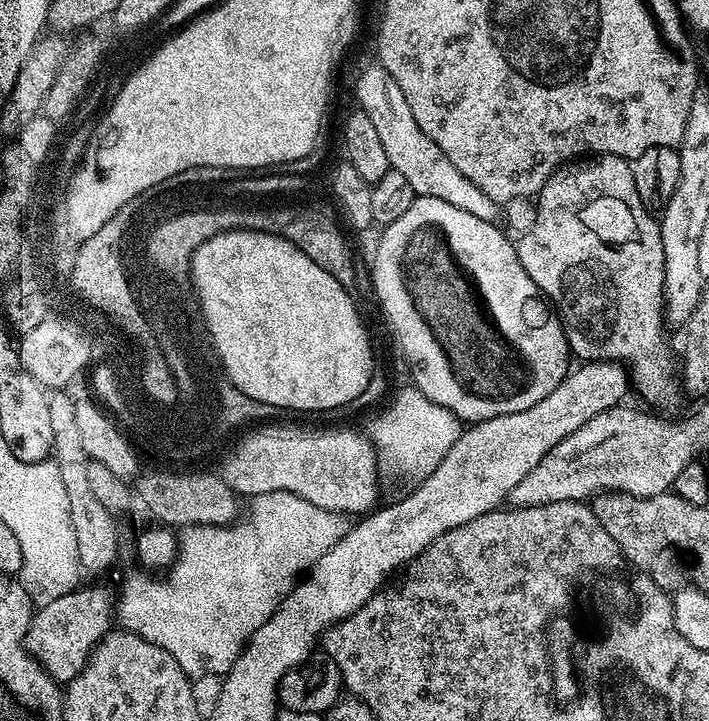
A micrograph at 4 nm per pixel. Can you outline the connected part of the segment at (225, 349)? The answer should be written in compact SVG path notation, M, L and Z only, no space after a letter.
M274 233L265 236L251 236L251 234L238 234L237 237L228 240L221 240L219 244L202 249L196 273L201 281L200 296L202 306L208 313L208 324L210 331L216 335L218 354L224 356L226 371L232 372L232 380L238 381L241 387L250 390L254 395L262 398L272 399L272 404L293 404L300 410L310 408L316 412L322 412L325 408L340 408L348 406L352 399L358 398L366 389L372 374L372 344L368 341L368 332L360 321L360 312L352 301L353 293L344 288L321 266L318 266L314 259L308 258L295 247L291 241L283 239Z

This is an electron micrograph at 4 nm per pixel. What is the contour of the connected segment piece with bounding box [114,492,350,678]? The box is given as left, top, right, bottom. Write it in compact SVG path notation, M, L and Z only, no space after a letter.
M267 492L261 496L251 497L249 504L252 505L249 506L248 513L245 516L243 513L231 524L194 524L183 529L178 536L176 558L172 561L166 574L143 576L140 572L132 572L121 582L120 592L118 588L118 599L114 604L115 623L125 632L136 632L142 638L146 638L146 642L154 642L154 646L162 646L162 650L166 650L166 654L170 654L174 658L174 662L178 662L178 666L182 666L182 670L189 678L197 678L196 676L202 675L203 672L209 672L210 675L217 676L217 678L227 674L239 658L248 639L254 634L254 630L258 630L258 626L262 626L262 622L269 620L274 614L274 610L278 610L278 606L292 591L301 573L311 568L312 563L318 558L322 558L322 554L326 554L326 550L330 550L330 546L334 546L334 542L341 540L350 527L349 517L345 513L331 512L314 506L306 498L298 498L298 494L293 492Z

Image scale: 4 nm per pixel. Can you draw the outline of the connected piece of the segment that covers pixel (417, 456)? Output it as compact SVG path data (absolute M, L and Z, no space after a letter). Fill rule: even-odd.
M407 386L392 400L392 405L372 424L370 439L376 450L379 471L392 480L425 480L454 446L462 431L462 421L446 406L430 402L415 386Z

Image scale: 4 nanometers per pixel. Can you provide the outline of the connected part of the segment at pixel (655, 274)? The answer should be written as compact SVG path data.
M593 155L591 158L580 158L575 162L569 162L556 169L552 177L541 186L534 200L536 217L534 226L530 230L519 233L515 241L516 253L522 262L522 270L534 278L541 296L545 297L560 318L560 324L564 327L564 333L568 339L568 350L577 361L590 360L614 360L625 365L630 373L630 384L633 389L640 391L640 396L653 409L672 408L682 397L682 384L678 379L678 360L672 357L672 348L668 345L666 329L666 317L664 315L664 279L666 278L666 262L662 254L662 234L657 217L649 209L644 207L642 198L638 198L638 186L634 186L634 174L632 165L621 156Z

